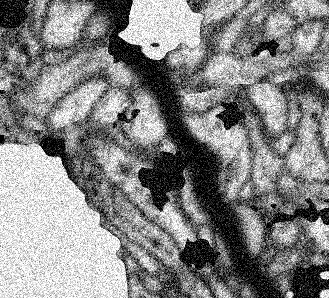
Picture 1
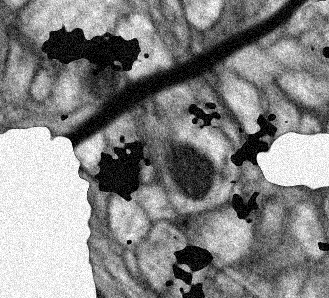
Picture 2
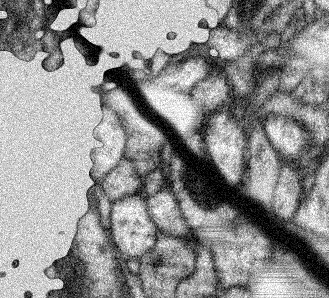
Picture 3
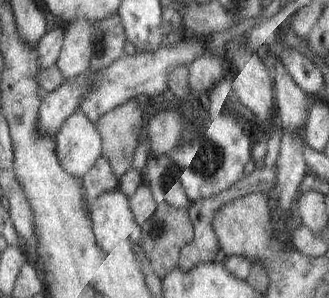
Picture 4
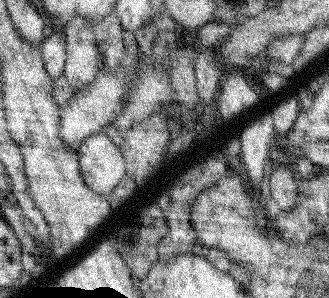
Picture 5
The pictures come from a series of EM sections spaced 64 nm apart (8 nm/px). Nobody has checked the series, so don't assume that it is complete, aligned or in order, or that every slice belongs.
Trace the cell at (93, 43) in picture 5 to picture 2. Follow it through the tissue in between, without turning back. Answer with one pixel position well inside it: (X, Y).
(71, 93)

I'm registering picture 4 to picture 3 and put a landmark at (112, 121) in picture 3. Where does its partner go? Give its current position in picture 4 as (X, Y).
(83, 126)

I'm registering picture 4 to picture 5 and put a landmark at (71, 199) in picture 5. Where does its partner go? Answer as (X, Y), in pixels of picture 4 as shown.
(49, 180)

